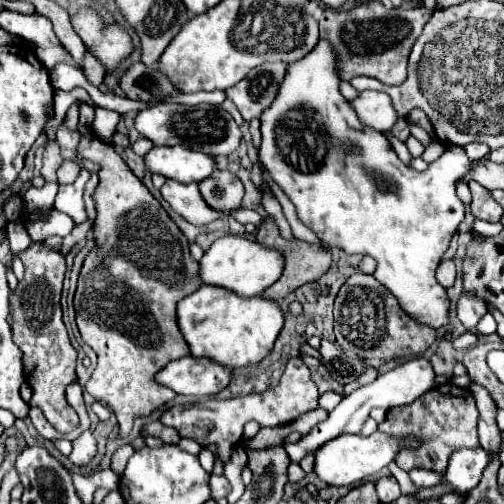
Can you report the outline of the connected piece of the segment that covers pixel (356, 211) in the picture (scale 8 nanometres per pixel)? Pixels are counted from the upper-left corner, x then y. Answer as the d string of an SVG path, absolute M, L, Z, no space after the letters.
M319 42L309 56L293 62L273 106L261 114L263 142L259 160L293 202L299 220L311 228L325 246L339 248L345 254L363 252L375 258L375 278L397 296L411 318L415 316L429 326L445 326L449 322L449 298L445 288L435 280L435 270L463 220L465 206L455 196L455 182L473 170L473 160L461 154L461 148L447 148L425 172L405 166L393 152L385 134L363 126L355 118L351 104L339 92L339 82L341 78L337 76L329 42Z

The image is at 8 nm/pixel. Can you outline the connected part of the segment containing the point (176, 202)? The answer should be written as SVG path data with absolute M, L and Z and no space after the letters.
M167 180L161 188L161 194L169 202L169 206L191 224L209 224L215 218L223 216L205 206L205 200L201 198L197 184L181 184Z

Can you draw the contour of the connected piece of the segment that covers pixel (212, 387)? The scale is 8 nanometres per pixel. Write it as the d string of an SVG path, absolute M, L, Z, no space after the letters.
M193 356L173 360L155 374L155 380L161 386L167 386L175 394L185 396L213 396L229 384L229 378L231 370Z

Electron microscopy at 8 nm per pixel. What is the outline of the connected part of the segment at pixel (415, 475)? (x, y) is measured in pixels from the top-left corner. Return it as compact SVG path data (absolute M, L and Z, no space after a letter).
M413 468L409 472L409 476L415 482L415 486L421 486L421 488L425 488L425 486L439 486L445 480L445 476L441 472L427 470L427 468Z

